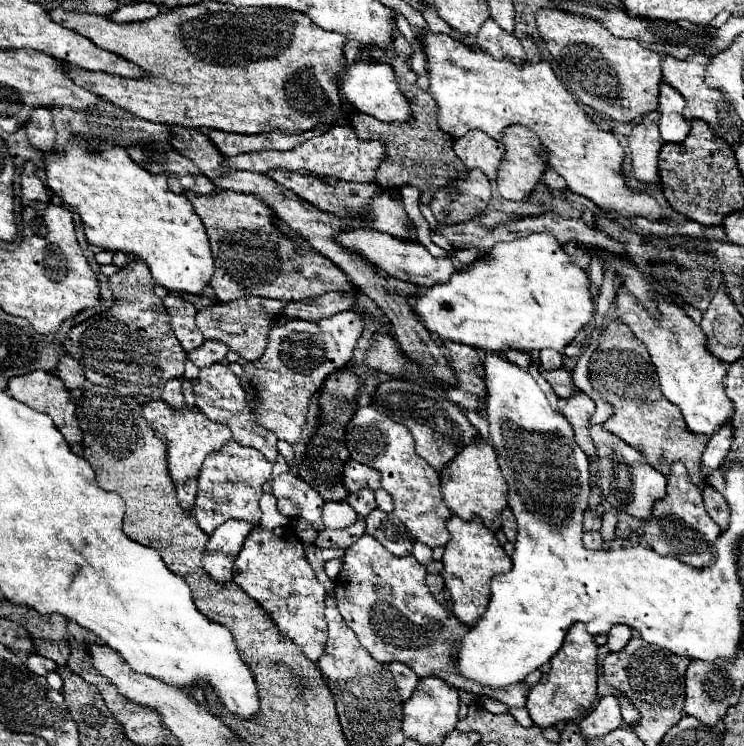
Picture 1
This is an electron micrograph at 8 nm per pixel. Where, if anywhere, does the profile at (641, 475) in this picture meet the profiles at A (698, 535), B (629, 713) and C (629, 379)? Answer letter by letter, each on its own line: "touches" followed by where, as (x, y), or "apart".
A: touches (658, 498)
B: apart
C: touches (635, 448)

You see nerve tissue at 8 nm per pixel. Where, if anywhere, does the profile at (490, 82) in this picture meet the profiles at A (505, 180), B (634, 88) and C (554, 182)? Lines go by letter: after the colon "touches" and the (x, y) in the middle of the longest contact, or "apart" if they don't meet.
A: touches (530, 131)
B: touches (569, 92)
C: touches (559, 174)

